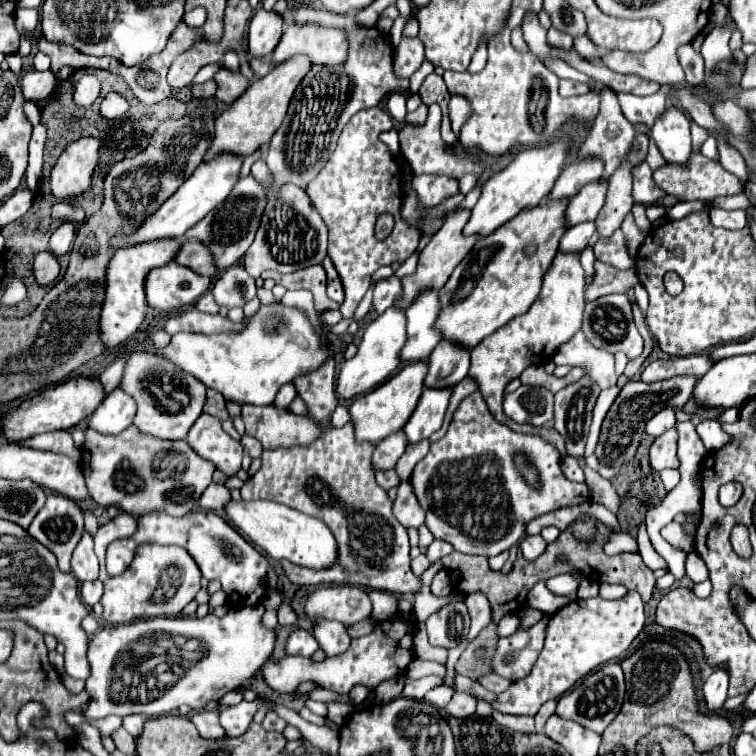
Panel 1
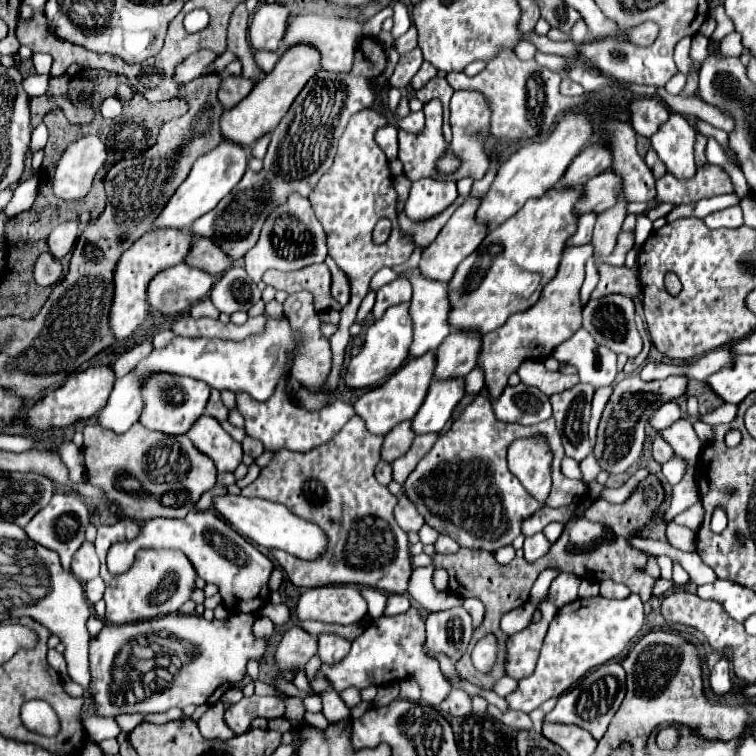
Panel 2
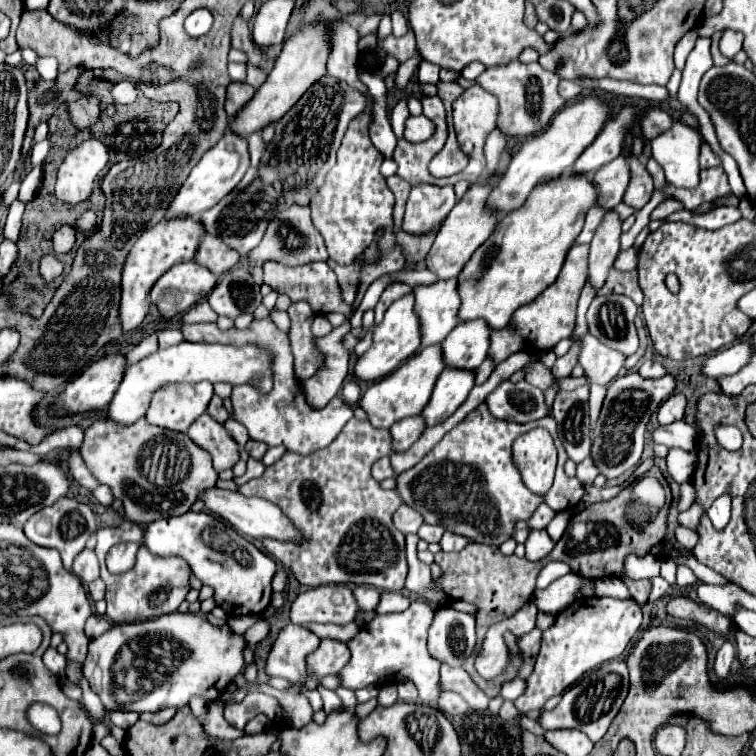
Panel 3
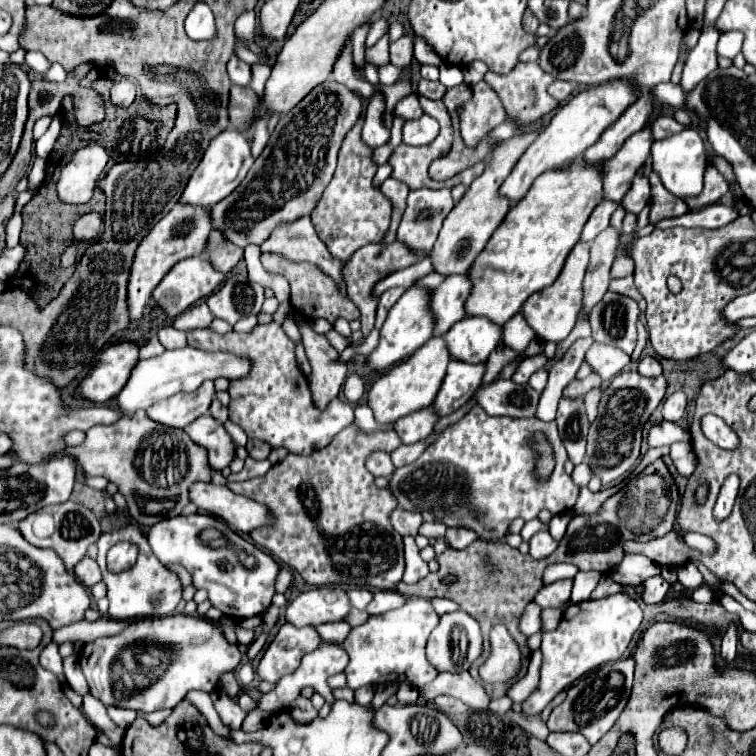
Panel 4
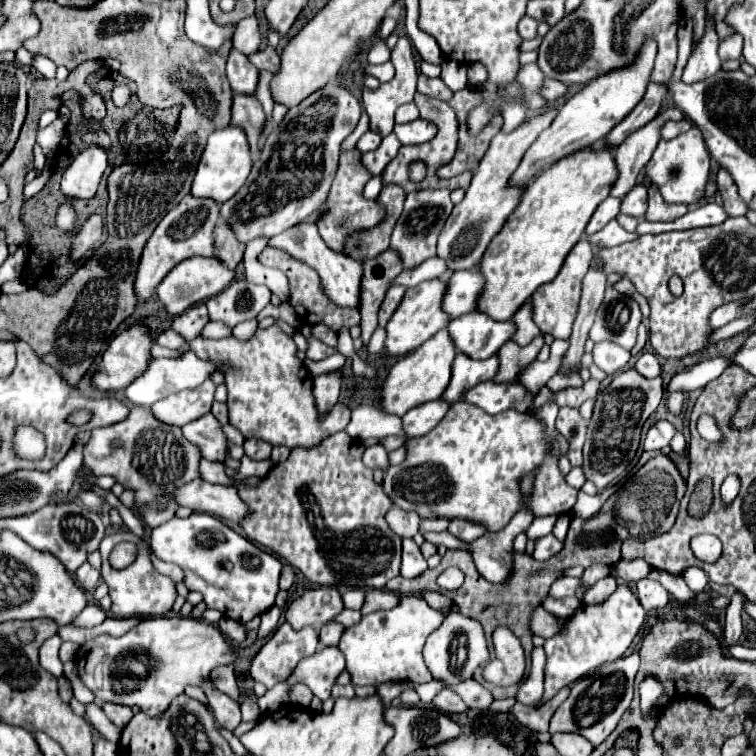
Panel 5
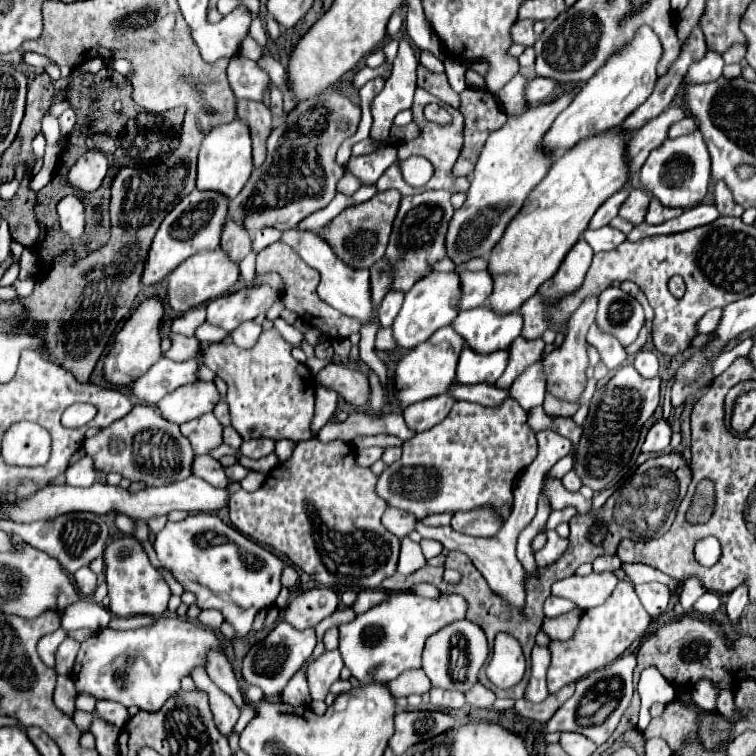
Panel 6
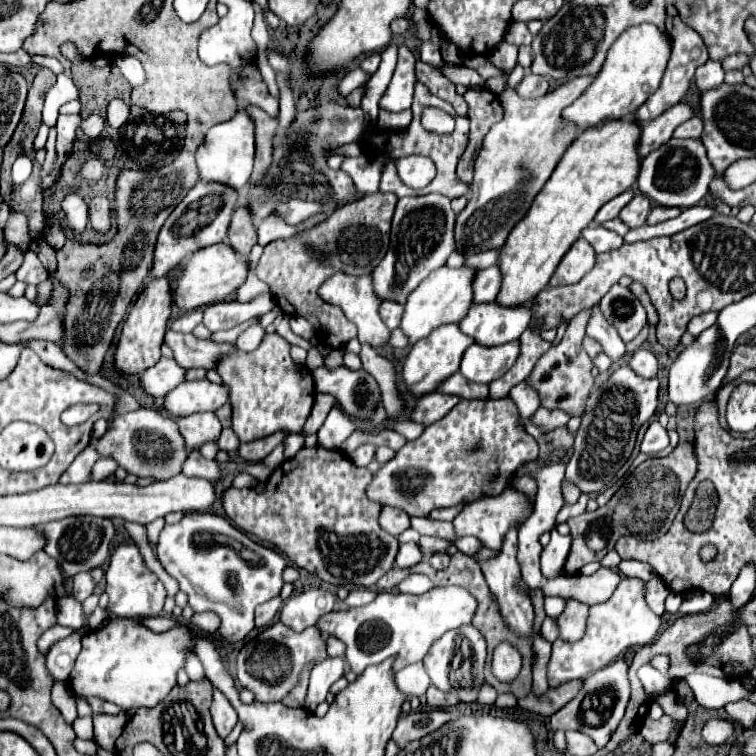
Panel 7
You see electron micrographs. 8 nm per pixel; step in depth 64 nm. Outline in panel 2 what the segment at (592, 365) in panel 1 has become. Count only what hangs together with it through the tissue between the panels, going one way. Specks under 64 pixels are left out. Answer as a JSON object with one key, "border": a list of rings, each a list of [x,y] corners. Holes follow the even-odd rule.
{"border":[[[580,328],[572,338],[564,340],[556,350],[554,358],[558,362],[568,362],[578,368],[580,382],[592,386],[610,386],[616,378],[618,354],[596,344],[584,328]]]}

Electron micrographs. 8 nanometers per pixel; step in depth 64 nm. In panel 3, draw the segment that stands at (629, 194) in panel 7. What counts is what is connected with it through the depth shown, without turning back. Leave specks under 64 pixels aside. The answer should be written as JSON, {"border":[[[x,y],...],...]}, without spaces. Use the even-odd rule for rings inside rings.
{"border":[[[594,206],[594,208],[590,208],[588,214],[586,214],[586,224],[584,224],[580,236],[576,238],[576,242],[578,242],[578,244],[590,242],[592,236],[594,236],[594,232],[596,232],[596,228],[600,226],[600,222],[604,220],[604,216],[606,216],[608,212],[610,212],[610,210],[608,210],[608,208],[602,208],[602,206]]]}

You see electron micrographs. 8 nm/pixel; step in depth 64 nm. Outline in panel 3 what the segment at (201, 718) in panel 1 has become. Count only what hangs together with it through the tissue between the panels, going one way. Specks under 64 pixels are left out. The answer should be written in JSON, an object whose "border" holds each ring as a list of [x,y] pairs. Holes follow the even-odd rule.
{"border":[[[212,702],[209,706],[208,714],[204,719],[204,730],[216,738],[222,738],[222,740],[236,740],[236,738],[242,738],[244,732],[242,730],[236,730],[232,728],[223,716],[223,702]]]}

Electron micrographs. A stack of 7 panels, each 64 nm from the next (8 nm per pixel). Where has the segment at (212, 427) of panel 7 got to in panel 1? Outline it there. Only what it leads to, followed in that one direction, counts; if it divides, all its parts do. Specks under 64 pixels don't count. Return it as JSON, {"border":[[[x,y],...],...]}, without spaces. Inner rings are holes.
{"border":[[[202,414],[186,436],[188,444],[206,460],[210,460],[226,476],[234,476],[240,470],[244,456],[243,448],[232,440],[214,416]]]}

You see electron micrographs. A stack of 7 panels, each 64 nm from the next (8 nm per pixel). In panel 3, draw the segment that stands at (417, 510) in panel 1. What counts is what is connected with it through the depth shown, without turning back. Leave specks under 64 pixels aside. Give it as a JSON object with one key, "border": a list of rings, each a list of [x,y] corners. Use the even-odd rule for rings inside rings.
{"border":[[[402,504],[396,512],[394,512],[394,526],[402,532],[402,534],[416,534],[418,532],[418,528],[422,526],[422,516],[416,512],[416,510],[412,510],[412,508],[408,508],[406,504]]]}

